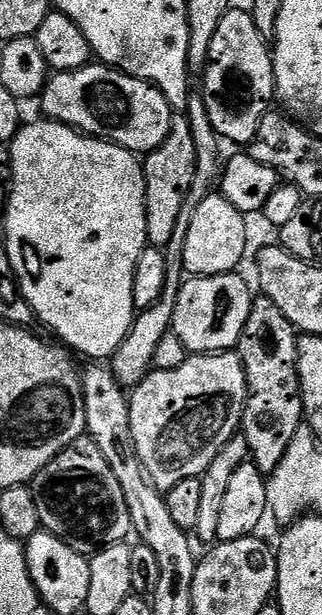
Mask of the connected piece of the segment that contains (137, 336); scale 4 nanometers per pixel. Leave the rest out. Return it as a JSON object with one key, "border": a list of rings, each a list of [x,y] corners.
{"border":[[[189,94],[186,118],[190,125],[190,133],[194,137],[194,149],[196,150],[194,181],[192,182],[192,188],[184,196],[179,233],[174,237],[170,237],[167,247],[163,248],[168,268],[166,269],[166,285],[162,297],[153,307],[137,314],[136,318],[132,320],[132,327],[128,331],[128,336],[112,354],[110,366],[113,373],[116,374],[117,381],[122,385],[138,384],[148,376],[149,371],[153,370],[152,362],[154,361],[154,353],[158,349],[158,341],[162,341],[162,337],[169,334],[172,326],[172,310],[178,301],[178,293],[182,286],[182,280],[186,275],[184,270],[186,241],[183,235],[190,233],[190,221],[194,217],[194,209],[198,209],[198,205],[202,205],[202,201],[206,201],[208,194],[217,186],[218,176],[222,171],[222,159],[216,156],[220,151],[219,145],[221,146],[221,144],[218,142],[214,125],[210,125],[210,117],[206,113],[203,94]]]}

